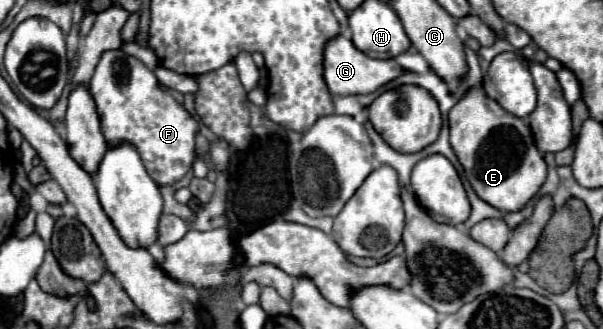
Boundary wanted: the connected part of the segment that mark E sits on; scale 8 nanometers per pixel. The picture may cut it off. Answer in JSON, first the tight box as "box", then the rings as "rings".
{"box":[450,86,546,212],"rings":[[[482,86],[470,88],[450,110],[450,144],[476,194],[502,212],[516,212],[524,208],[524,204],[540,190],[542,182],[546,180],[546,162],[534,144],[528,118],[518,118],[502,110],[496,100],[486,96]]]}

